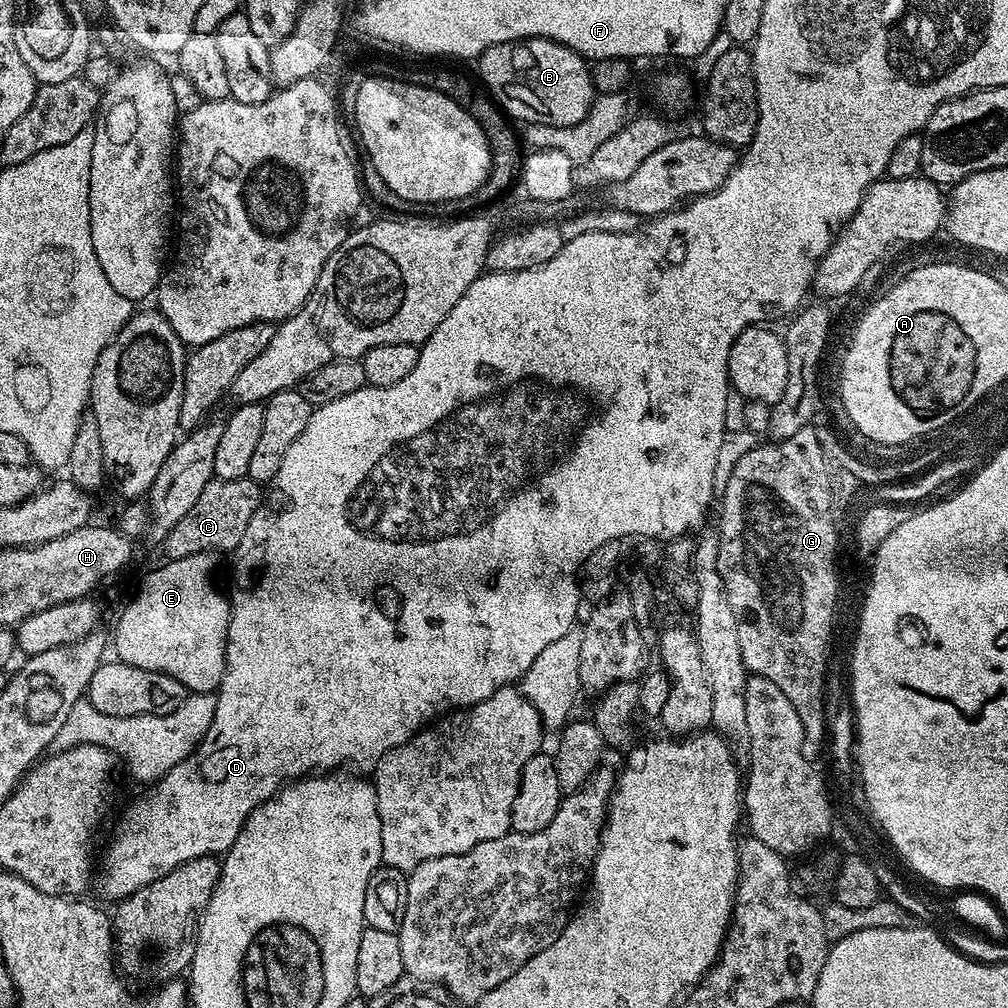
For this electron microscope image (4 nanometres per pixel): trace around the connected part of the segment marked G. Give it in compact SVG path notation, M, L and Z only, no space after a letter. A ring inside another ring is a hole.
M809 426L798 430L798 434L794 434L790 438L785 440L777 440L775 442L764 442L757 443L756 448L750 450L748 454L742 456L739 459L737 466L730 473L729 482L726 483L725 492L719 497L718 508L720 504L720 529L718 529L718 535L720 537L720 560L722 563L722 571L724 574L724 589L726 590L726 598L730 602L730 610L734 610L734 618L738 622L738 646L742 646L742 662L744 667L748 669L751 675L762 675L774 682L775 685L779 687L787 698L789 698L791 705L794 706L795 710L798 712L798 717L801 718L802 730L805 731L805 742L807 744L807 754L812 758L816 758L820 752L820 747L822 749L826 744L826 718L824 722L824 706L826 706L826 700L821 695L821 685L820 679L823 675L823 652L824 652L824 642L827 640L828 635L828 623L829 616L832 615L832 602L833 602L833 589L834 589L834 575L833 575L833 549L836 548L836 538L839 535L835 530L835 518L832 516L831 508L831 486L830 478L827 476L827 464L826 460L822 454L822 446L818 442L818 434L816 433L816 428Z

